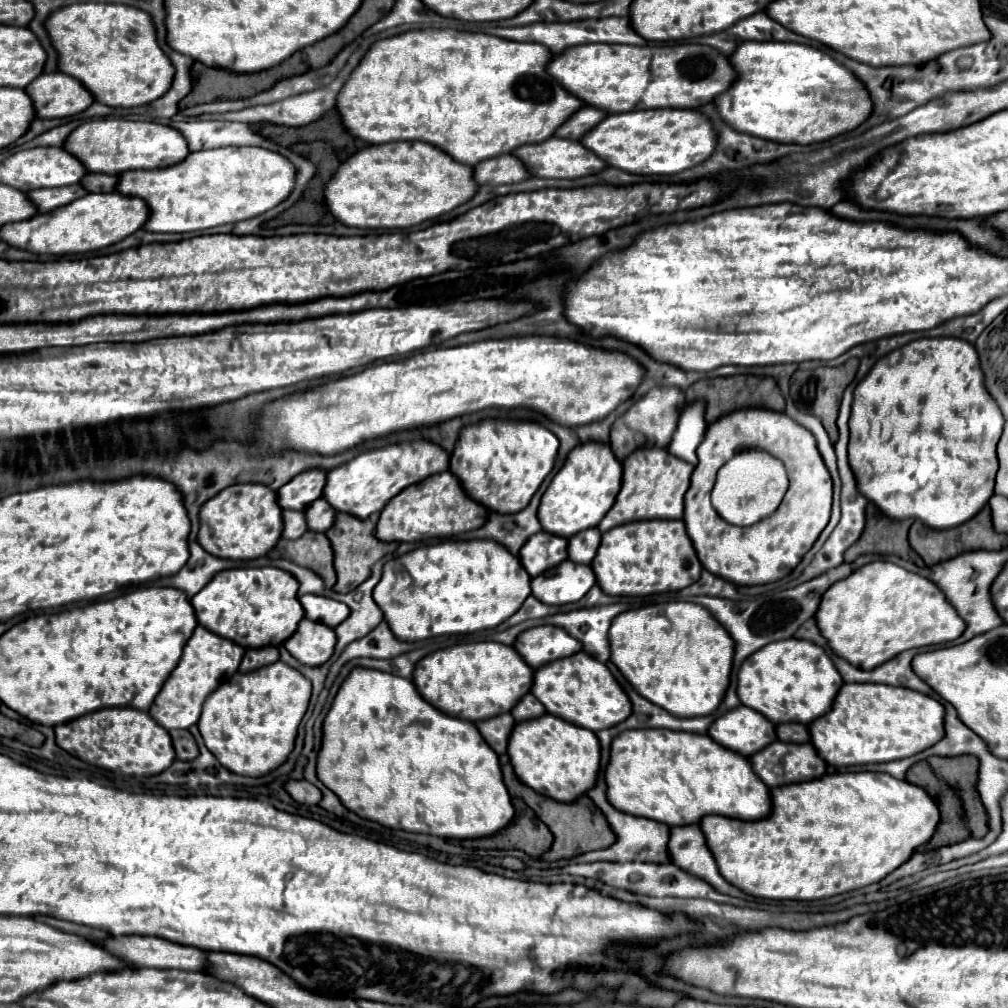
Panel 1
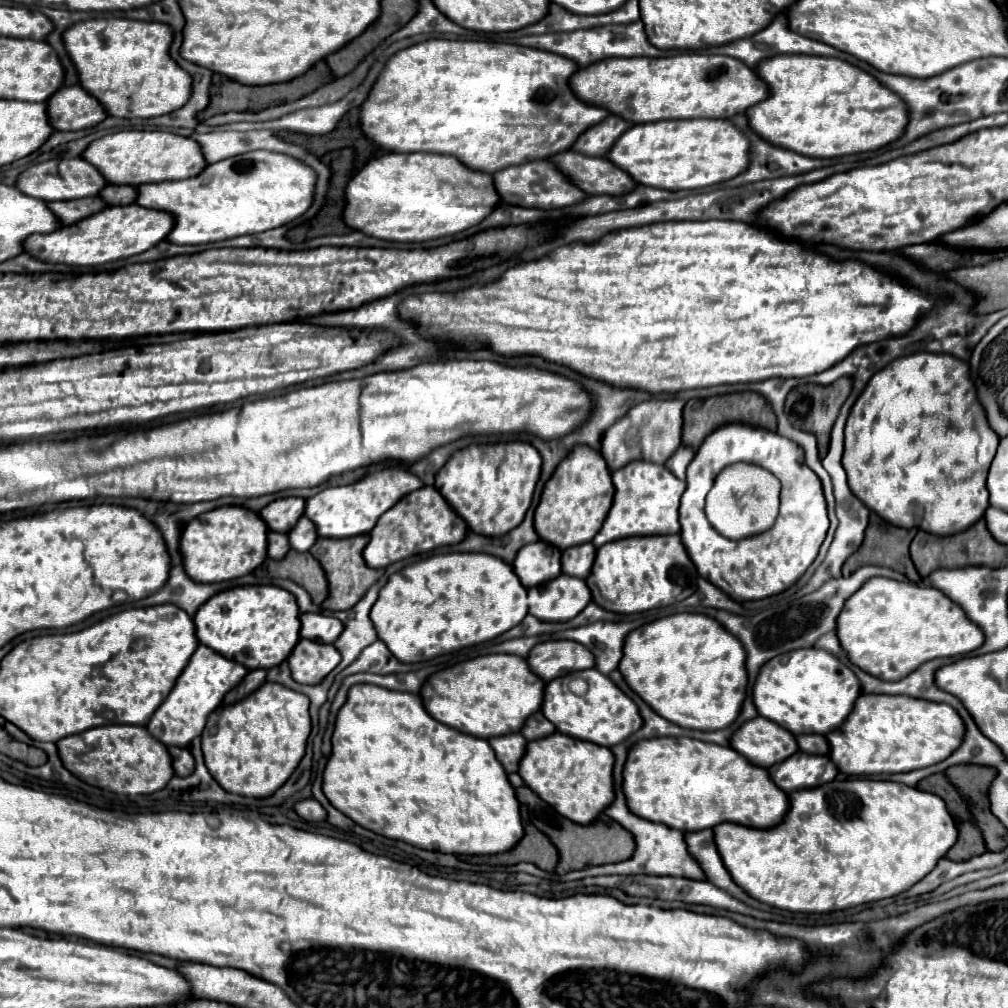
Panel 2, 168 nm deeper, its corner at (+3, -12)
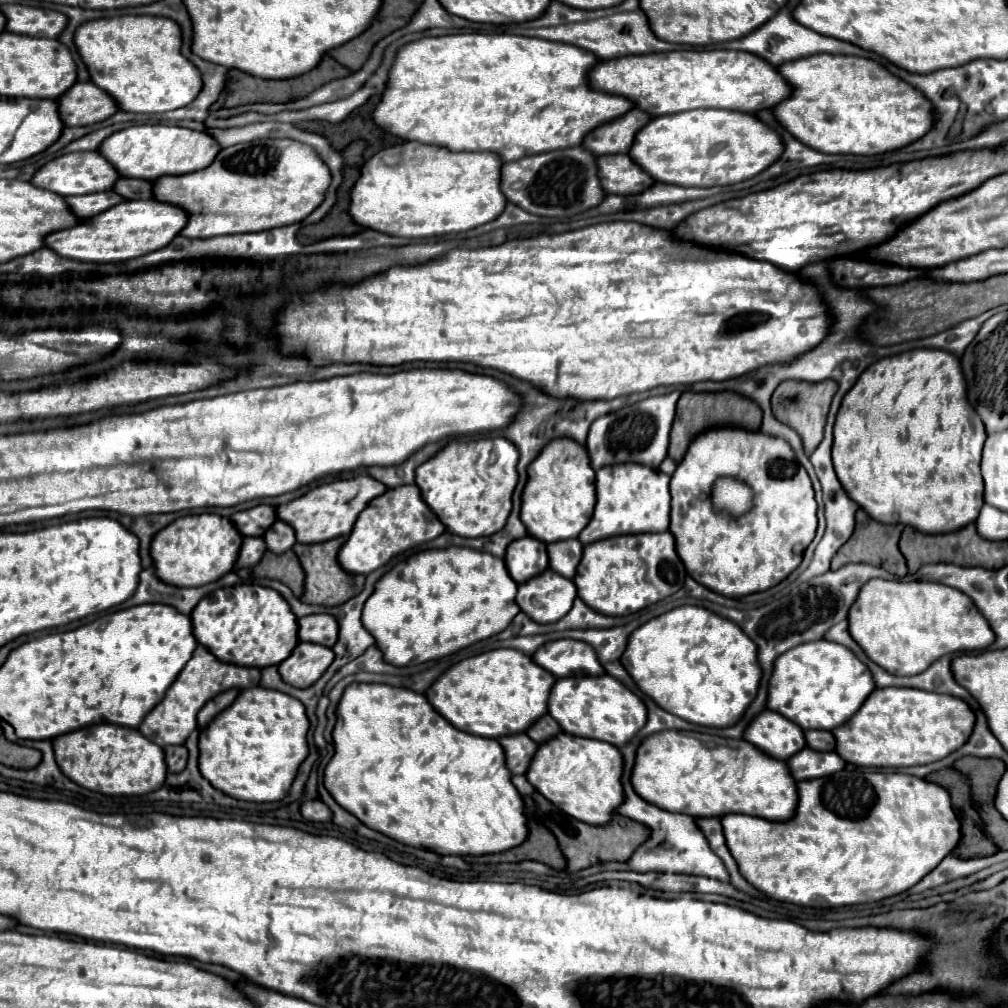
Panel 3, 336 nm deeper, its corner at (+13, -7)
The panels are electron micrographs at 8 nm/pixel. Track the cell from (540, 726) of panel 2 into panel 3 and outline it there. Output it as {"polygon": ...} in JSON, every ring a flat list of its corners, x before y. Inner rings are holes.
{"polygon":[[542,715,536,723,532,723,526,729,526,735,532,737,532,739,536,739,536,743,544,743,544,741,552,739,558,733,560,733,560,725,550,715]]}

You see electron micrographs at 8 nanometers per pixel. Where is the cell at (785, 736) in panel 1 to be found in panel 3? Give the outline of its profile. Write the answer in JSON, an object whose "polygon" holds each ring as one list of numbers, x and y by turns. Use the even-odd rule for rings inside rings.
{"polygon":[[804,731,806,745,816,751,834,751,836,741,830,731]]}

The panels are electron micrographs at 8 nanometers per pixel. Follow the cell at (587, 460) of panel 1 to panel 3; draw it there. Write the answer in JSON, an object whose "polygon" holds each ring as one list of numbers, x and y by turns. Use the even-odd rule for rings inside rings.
{"polygon":[[570,437,552,439,528,467,528,483,522,493,522,511,520,511,520,519,526,525,528,535,544,543,578,537,580,531,588,525,592,511,594,511,594,503,596,503,596,481,594,479,596,479,596,471,590,465,588,451,584,445,580,445,578,441]]}

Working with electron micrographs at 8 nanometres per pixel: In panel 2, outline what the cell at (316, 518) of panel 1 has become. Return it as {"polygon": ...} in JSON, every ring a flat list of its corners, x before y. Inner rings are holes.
{"polygon":[[304,516,298,520,298,524,288,532,288,540,290,540,290,548,296,552,308,552,312,548,312,544,316,542,318,534,314,532,314,524,310,524,310,520,306,520]]}

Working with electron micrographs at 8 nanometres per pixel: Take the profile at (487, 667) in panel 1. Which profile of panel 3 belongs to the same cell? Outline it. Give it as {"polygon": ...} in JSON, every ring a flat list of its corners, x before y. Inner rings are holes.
{"polygon":[[494,649,452,665,424,695,456,729,498,739,512,733,524,733,526,727,546,713,546,701,554,681,556,677,538,667,528,655,516,649]]}

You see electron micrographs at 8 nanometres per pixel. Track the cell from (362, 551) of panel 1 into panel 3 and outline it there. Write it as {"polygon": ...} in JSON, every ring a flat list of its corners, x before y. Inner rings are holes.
{"polygon":[[346,537,340,539,330,539,328,543,312,543,312,545,304,545,304,543,296,543,294,545,294,553,298,555,304,573,306,573,306,581,304,581,304,595,302,601,304,603,312,603,312,605,340,605,346,603,348,599,352,599,352,595,358,595,364,587,366,577,364,575,352,575,348,571,344,571,338,563,338,551,344,545]]}

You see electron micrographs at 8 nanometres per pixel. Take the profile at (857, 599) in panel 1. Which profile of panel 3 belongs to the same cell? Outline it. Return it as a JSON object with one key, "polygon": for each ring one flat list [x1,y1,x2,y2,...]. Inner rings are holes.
{"polygon":[[870,579,848,611,848,631,862,647,870,661,884,667,892,675,918,675,930,667,938,657,956,651,980,651,992,645,994,633,988,621,974,607,972,599,952,587,930,581,886,581]]}

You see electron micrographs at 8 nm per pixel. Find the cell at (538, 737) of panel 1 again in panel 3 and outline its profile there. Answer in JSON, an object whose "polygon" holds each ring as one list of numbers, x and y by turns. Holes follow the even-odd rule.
{"polygon":[[558,733,556,737,540,743,532,767,528,767,526,779,548,801,560,807,570,817,588,823,604,825,610,821,614,809,622,803,622,755,616,747,604,741,572,737,570,733]]}

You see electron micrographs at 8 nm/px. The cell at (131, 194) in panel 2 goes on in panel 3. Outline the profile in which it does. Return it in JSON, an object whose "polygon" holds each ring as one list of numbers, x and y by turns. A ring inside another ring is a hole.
{"polygon":[[120,177,120,183,116,183,112,189,118,191,118,195,124,199,152,199,152,183,144,179]]}

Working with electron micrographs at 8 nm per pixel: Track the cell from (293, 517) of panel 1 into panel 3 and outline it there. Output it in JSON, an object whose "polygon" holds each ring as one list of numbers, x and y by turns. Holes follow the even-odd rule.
{"polygon":[[244,537,236,569,238,567,252,567,252,565,256,565,262,559,264,551,266,551,266,543,264,543,262,537]]}

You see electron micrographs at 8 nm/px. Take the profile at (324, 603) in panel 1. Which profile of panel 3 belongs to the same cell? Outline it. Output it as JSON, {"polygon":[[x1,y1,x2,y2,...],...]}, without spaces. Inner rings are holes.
{"polygon":[[308,615,298,619,300,641,332,647,338,639,338,623,332,615]]}

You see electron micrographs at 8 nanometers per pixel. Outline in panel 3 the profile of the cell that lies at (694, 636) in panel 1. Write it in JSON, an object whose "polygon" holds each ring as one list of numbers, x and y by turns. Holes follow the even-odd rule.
{"polygon":[[696,605,676,607,632,631,620,663,632,675,638,689,646,693,654,703,660,703,660,707,664,707,666,711,672,711,674,715,680,715,682,719,688,719,690,723,702,727,734,725,742,717,750,701,756,697,762,675,756,661,756,645,742,633,742,629,736,623]]}

